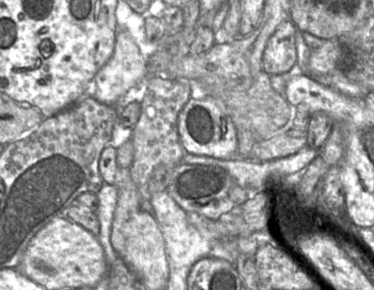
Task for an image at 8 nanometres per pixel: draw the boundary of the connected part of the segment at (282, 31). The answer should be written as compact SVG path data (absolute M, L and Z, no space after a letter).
M288 19L269 38L263 53L262 66L267 74L278 75L290 71L296 63L296 26Z

